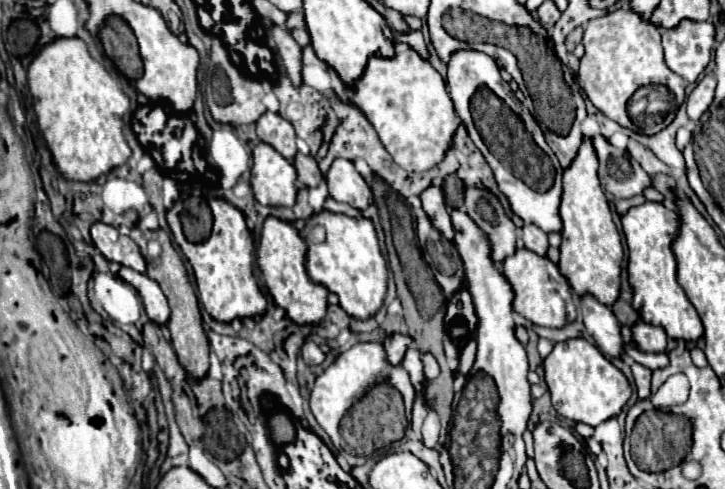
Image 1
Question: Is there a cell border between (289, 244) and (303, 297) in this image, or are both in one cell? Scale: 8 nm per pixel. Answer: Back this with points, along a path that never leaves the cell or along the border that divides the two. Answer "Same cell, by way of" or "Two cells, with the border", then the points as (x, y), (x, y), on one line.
Same cell, by way of (302, 283)

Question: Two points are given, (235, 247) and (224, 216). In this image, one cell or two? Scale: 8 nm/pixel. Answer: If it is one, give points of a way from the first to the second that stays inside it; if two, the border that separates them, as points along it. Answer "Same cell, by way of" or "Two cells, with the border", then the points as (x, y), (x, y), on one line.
Same cell, by way of (235, 235), (227, 227)

